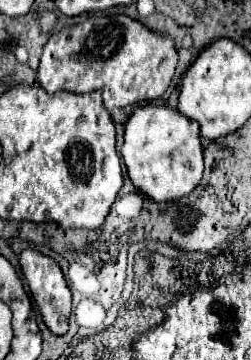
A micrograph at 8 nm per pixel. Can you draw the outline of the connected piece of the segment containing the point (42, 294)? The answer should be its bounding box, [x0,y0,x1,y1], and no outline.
[19,249,71,335]

